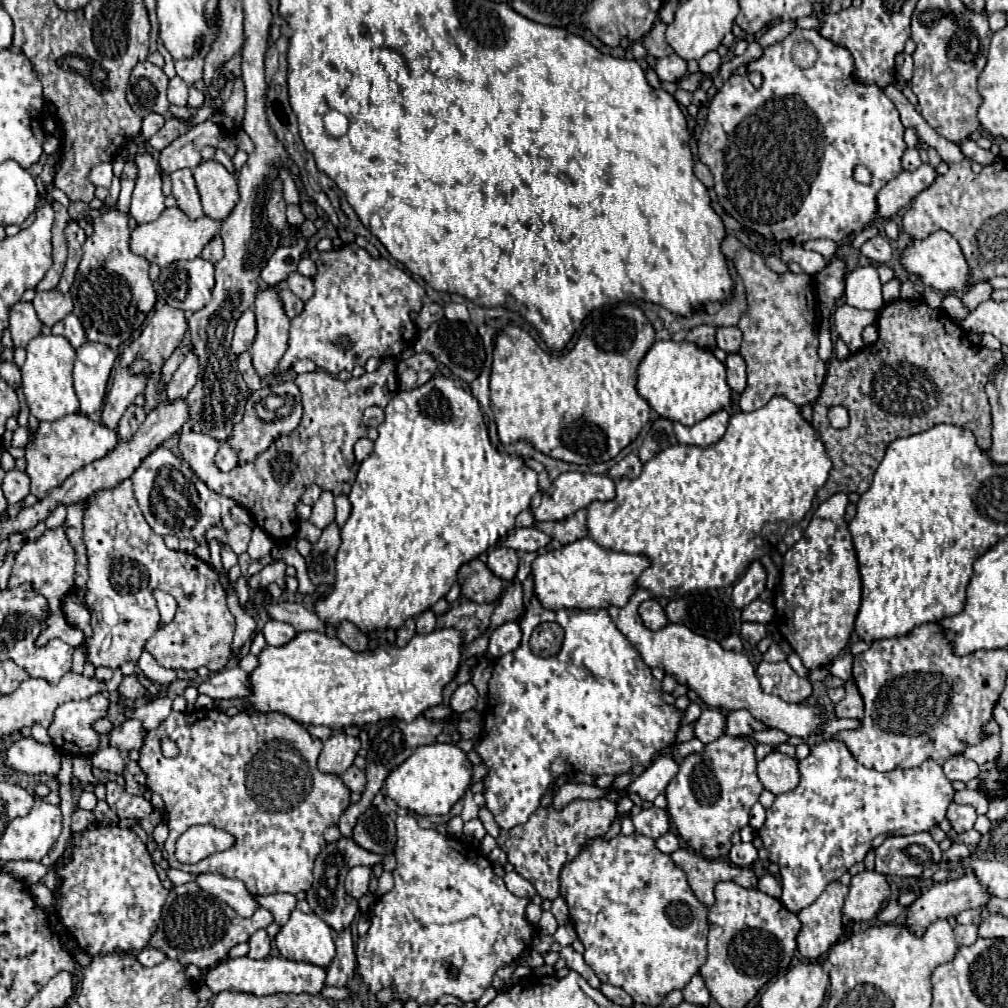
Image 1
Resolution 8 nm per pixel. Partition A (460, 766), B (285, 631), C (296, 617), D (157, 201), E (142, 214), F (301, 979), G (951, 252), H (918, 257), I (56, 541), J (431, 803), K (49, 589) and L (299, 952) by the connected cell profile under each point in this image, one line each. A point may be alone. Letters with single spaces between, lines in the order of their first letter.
A J
B
C
D E
F
G H
I K
L

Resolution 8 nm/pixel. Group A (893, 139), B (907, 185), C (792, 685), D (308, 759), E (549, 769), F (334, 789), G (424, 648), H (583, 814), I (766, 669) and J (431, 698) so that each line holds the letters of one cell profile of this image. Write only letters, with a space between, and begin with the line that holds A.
A
B
C I
D F
E
G J
H

